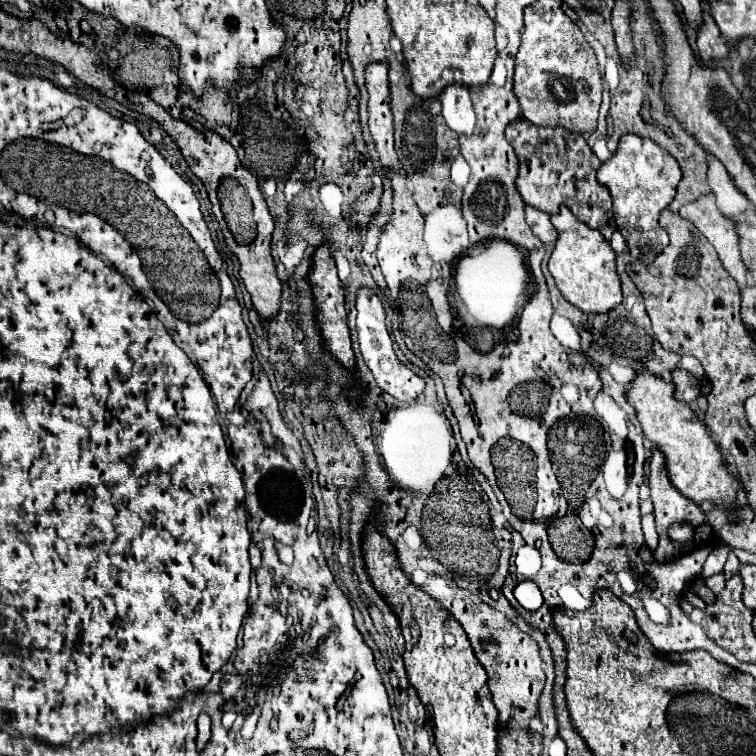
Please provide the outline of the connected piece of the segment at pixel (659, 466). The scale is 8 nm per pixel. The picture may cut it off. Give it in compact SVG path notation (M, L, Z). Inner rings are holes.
M652 448L652 458L650 458L650 476L648 476L648 486L650 486L650 498L654 502L654 518L656 518L656 530L660 536L660 544L654 550L656 560L664 562L664 560L672 560L676 554L676 548L670 546L670 538L668 538L668 528L672 524L692 524L692 526L700 526L704 524L704 514L700 510L700 506L696 506L690 498L686 498L684 494L680 494L674 484L668 478L666 466L664 466L664 454L660 454L658 448Z

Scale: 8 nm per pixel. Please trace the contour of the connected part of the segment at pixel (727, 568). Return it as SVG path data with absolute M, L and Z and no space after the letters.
M732 552L728 555L727 561L724 566L724 576L730 579L733 575L739 572L740 562L736 555Z

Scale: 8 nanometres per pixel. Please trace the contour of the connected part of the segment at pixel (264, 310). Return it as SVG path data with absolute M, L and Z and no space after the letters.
M248 188L248 194L250 194L250 198L252 198L252 202L254 202L254 218L256 218L256 226L258 226L258 236L256 236L256 240L254 240L252 244L246 244L246 246L236 244L236 240L234 240L234 237L230 234L230 230L226 228L225 219L224 224L218 223L224 235L225 242L228 244L228 248L230 248L230 250L238 256L238 260L240 260L240 278L244 280L246 290L248 290L248 294L252 296L252 304L254 304L256 312L258 312L262 318L270 318L270 316L274 316L274 314L278 312L278 308L280 308L280 290L282 290L282 284L280 284L278 276L276 276L274 260L272 260L272 256L270 256L270 238L272 238L274 222L272 222L272 216L270 216L270 212L268 212L268 204L266 204L266 200L264 200L261 188L260 192L252 192L252 188Z

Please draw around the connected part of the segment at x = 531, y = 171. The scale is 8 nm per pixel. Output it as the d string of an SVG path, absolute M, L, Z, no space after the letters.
M518 118L508 124L506 140L520 160L516 188L528 206L544 210L546 214L556 214L558 206L566 204L582 224L600 230L602 236L610 240L616 230L612 220L612 198L596 178L600 160L590 150L584 136L568 132L566 128L536 128L528 124L528 120Z

